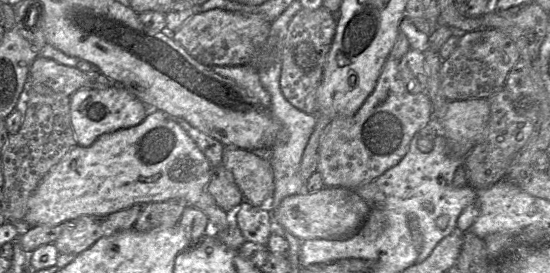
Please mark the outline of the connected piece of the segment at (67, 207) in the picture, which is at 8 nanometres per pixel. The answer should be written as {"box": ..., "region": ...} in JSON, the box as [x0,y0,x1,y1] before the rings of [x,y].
{"box":[25,110,232,232],"region":[[[153,110],[138,125],[102,134],[92,145],[75,145],[41,181],[27,204],[25,226],[59,225],[85,215],[108,215],[132,205],[183,199],[200,209],[209,220],[211,232],[229,227],[232,214],[222,210],[207,190],[211,164],[189,135],[162,111]]]}

